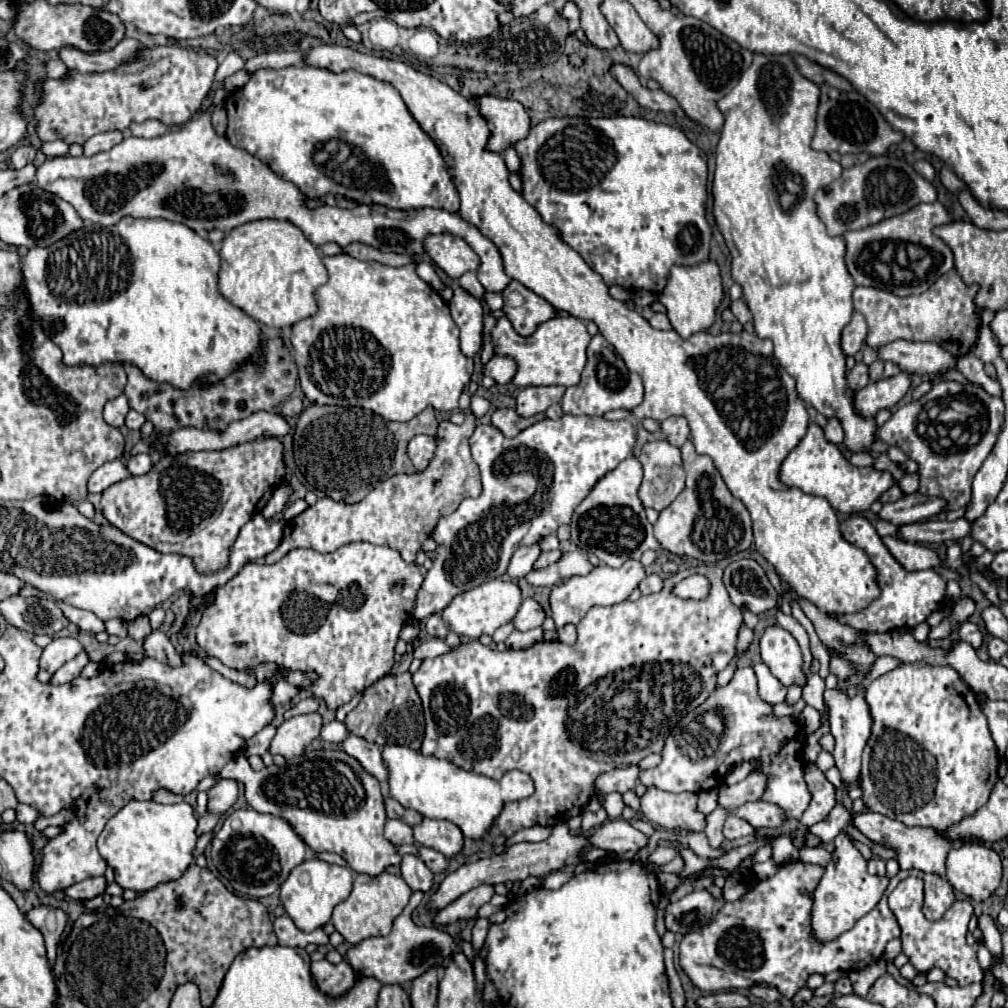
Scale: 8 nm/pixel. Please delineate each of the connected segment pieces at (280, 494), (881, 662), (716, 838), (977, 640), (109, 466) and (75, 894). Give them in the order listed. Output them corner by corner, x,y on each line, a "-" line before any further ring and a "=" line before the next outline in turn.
288,483
282,485
282,487
278,487
278,489
274,491
274,495
270,497
270,501
266,503
266,507
262,509
262,515
264,515
266,519
270,519
270,517
274,517
276,513
284,511
284,507
286,507
290,495
292,495
292,489
290,489
=
890,655
878,657
876,663
874,663
874,667
872,667
872,669
868,671
868,675
866,675
866,683
874,681
876,677
880,677
880,675
884,675
884,673
888,673
888,671
900,667
900,665
902,665
902,661
898,661
896,657
890,657
=
718,807
718,809
714,809
714,811
706,817
706,829
704,829
704,833
706,833
708,843
710,843
712,849
718,849
718,847
722,845
722,841
724,841
722,825
724,825
726,815
728,815
728,811
722,809
722,807
=
965,621
951,633
951,639
955,642
970,643
974,649
980,649
982,645
982,631
976,623
=
114,459
114,461
108,461
104,463
102,467
98,467
92,475
90,475
90,481
88,481
88,491
90,493
102,493
104,489
108,489
110,485
126,479
130,473
124,465
122,459
=
92,877
92,879
84,879
84,881
68,887
66,895
72,899
78,899
78,901
86,901
86,899
102,895
104,889
106,889
106,879
104,877

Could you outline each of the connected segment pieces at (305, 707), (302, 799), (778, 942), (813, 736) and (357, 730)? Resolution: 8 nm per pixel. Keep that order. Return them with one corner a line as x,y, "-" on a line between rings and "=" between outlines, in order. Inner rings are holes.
304,697
300,703
296,703
294,709
286,711
286,719
294,717
294,715
302,715
302,713
312,713
312,711
318,709
318,705
320,705
318,699
314,699
314,697
=
328,747
306,749
302,755
288,759
284,767
270,765
260,771
254,771
248,759
240,753
236,759
232,759
232,763
228,765
228,771
226,769
222,771
222,775
226,775
226,779
234,779
244,785
244,797
252,809
286,819
294,827
298,837
312,851
338,853
340,857
348,861
348,865
356,873
366,873
366,875
376,877
384,873
388,865
398,865
402,859
396,853
396,847
384,837
386,807
384,807
384,797
382,797
378,779
370,777
370,773
366,773
366,769
362,769
362,765
354,761
354,757
346,755
340,749
328,749
=
786,863
780,865
776,875
766,881
754,883
748,893
734,901
724,903
720,913
700,931
684,935
680,943
680,967
690,981
702,991
720,989
746,989
750,985
776,987
784,997
792,999
804,987
808,975
828,975
834,969
864,969
878,961
890,939
900,937
900,925
888,907
888,895
904,877
920,877
924,881
923,913
928,919
940,919
946,909
956,901
952,885
934,875
918,869
900,871
890,879
890,885
878,905
866,913
856,925
838,935
834,941
816,941
810,929
810,913
814,905
814,889
824,875
824,867
812,863
-
766,947
766,957
764,957
=
824,707
824,723
814,731
814,733
810,733
808,737
806,737
806,749
804,749
804,757
806,757
806,761
808,763
814,763
816,761
816,757
818,757
818,753
822,751
822,747
820,747
820,737
822,735
826,735
830,731
830,725
828,725
828,709
=
408,671
398,677
386,675
384,679
370,685
358,707
346,715
346,727
350,733
360,735
366,741
378,743
380,747
406,745
410,749
420,749
424,739
424,715
420,697
412,683
412,675

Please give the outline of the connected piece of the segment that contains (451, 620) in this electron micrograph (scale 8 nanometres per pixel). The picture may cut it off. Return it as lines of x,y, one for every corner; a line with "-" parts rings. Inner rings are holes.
494,579
454,597
450,605
446,605
446,609
442,611
442,621
448,627
448,631
454,631
464,639
478,639
484,633
492,635
500,625
512,621
520,603
522,603
522,595
516,583

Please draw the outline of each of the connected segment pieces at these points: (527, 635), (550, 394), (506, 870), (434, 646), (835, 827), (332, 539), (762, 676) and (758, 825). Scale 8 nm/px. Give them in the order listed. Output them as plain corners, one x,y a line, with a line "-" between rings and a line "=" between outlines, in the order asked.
542,627
530,629
530,631
512,631
506,639
506,647
510,649
526,649
534,645
536,641
542,641
=
550,385
550,387
524,387
520,395
516,397
516,411
522,417
532,417
536,413
546,411
550,405
560,403
564,395
562,385
=
558,823
552,827
552,833
546,841
540,841
540,843
516,843
512,845
508,851
500,853
500,855
494,855
494,857
488,857
488,859
480,859
480,861
474,861
474,863
466,863
462,867
458,867
454,873
448,873
444,877
444,881
438,885
438,889
434,893
430,893
430,899
428,899
428,909
430,911
440,911
444,909
446,905
450,905
452,901
456,901
460,895
464,895
466,891
478,887
478,885
484,885
484,883
490,883
490,885
496,885
496,883
504,883
504,881
516,881
516,879
526,879
530,875
534,877
546,877
550,871
558,871
558,869
564,869
566,865
576,865
580,861
598,861
598,859
604,859
606,857
606,849
600,849
600,847
594,847
588,837
584,835
572,835
570,829
566,827
566,823
=
428,639
424,643
420,643
418,647
414,647
414,657
416,659
426,659
426,657
438,657
448,653
450,647
442,641
442,639
=
836,805
824,821
810,827
810,833
814,833
820,841
828,843
846,827
846,823
848,823
848,811
842,805
=
474,413
466,415
462,425
442,421
438,425
438,449
424,473
394,475
374,487
360,503
338,503
330,497
322,497
316,505
294,517
284,527
282,543
266,555
266,563
280,561
288,551
296,547
316,549
320,553
332,553
342,545
354,541
368,541
372,545
386,545
402,555
406,563
414,563
422,543
434,531
440,517
458,509
464,497
478,497
482,491
480,471
470,455
468,439
476,429
=
756,663
754,671
756,671
756,677
758,677
758,693
764,701
776,705
776,703
786,699
786,687
770,673
766,663
=
754,801
746,803
736,809
736,815
746,819
754,829
776,829
786,823
784,811
768,801

